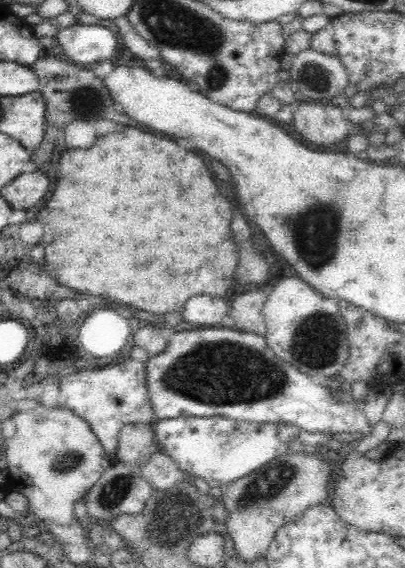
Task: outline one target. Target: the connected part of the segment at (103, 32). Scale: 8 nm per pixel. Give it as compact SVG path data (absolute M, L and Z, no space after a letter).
M95 21L62 28L56 32L56 38L75 65L94 66L102 60L111 61L121 46L116 31Z

